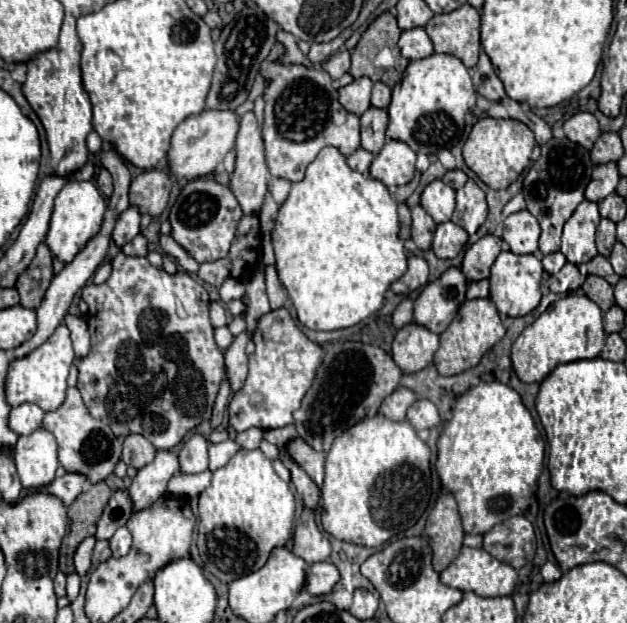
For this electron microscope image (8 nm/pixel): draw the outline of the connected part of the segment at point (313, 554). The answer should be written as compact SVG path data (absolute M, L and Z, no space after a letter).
M304 509L296 521L292 553L304 559L308 565L326 561L330 557L330 541L318 531L312 509Z

